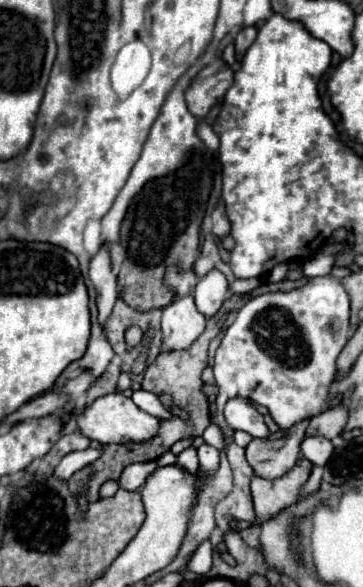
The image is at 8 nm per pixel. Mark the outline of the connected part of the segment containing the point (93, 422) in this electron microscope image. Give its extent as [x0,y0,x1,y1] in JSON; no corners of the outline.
[75,392,161,444]

